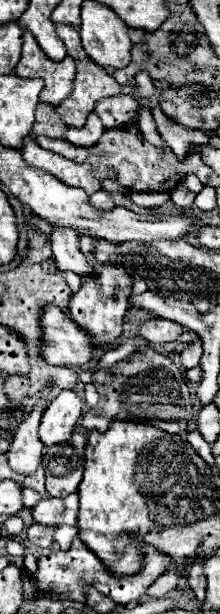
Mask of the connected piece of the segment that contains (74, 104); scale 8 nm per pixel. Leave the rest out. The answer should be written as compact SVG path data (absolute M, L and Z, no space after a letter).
M56 24L56 32L58 32L58 36L64 40L68 54L76 60L76 66L78 66L76 76L74 76L74 84L72 84L72 94L58 106L58 114L60 114L60 118L62 118L64 124L74 126L74 128L80 128L80 126L84 126L86 116L94 110L94 102L96 102L98 98L106 98L106 96L116 96L116 94L120 94L120 88L122 88L122 86L106 72L106 68L98 66L96 62L92 62L92 60L88 58L88 54L86 54L84 48L82 48L80 34L78 34L76 28L72 28L72 26L68 26L68 24L66 24L66 26L64 26L64 24L60 24L60 26Z

